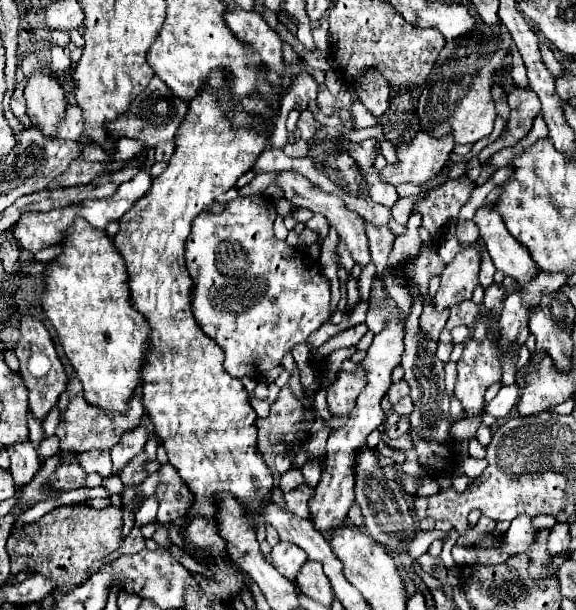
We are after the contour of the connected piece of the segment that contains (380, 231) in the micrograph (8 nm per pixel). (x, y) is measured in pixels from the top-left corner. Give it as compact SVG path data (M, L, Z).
M366 222L366 234L370 240L370 252L372 262L376 266L376 274L380 278L388 276L388 254L392 250L392 244L396 240L396 234L388 226L376 226L372 222Z

